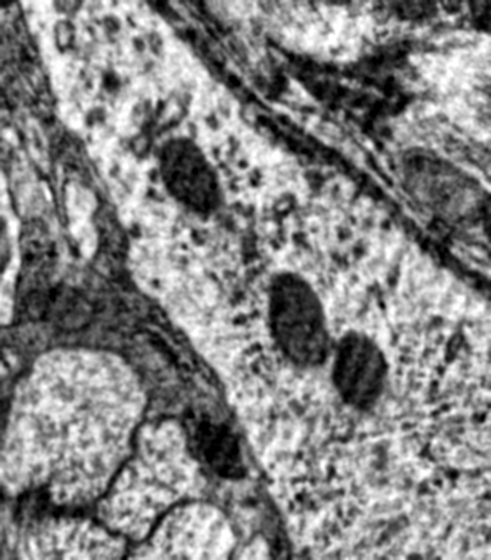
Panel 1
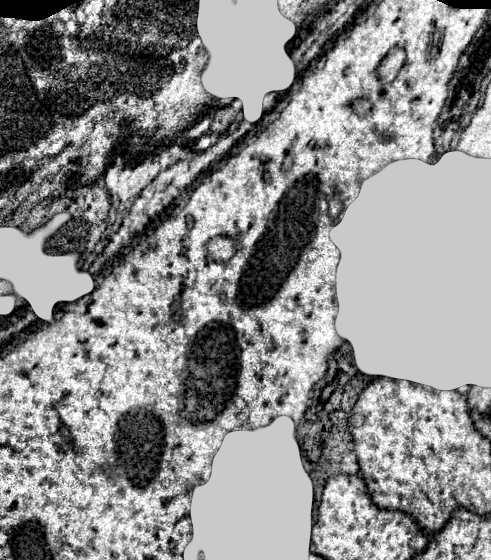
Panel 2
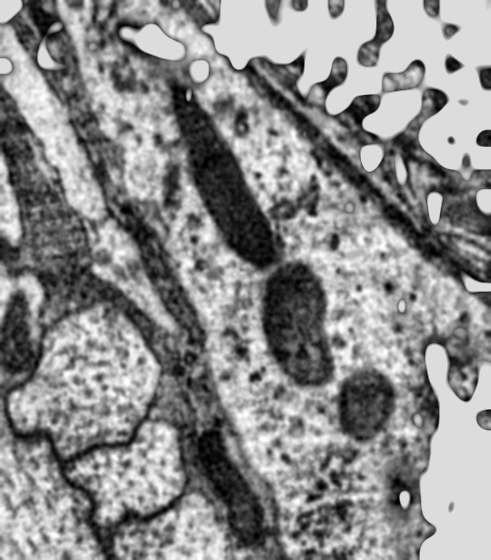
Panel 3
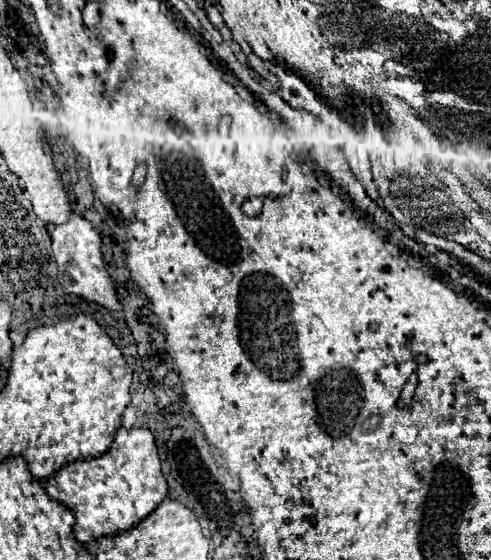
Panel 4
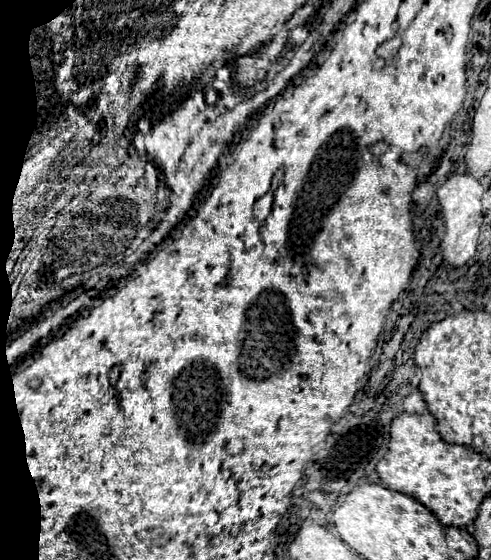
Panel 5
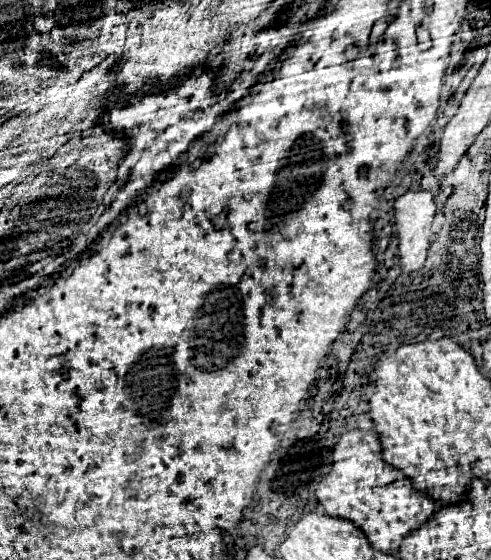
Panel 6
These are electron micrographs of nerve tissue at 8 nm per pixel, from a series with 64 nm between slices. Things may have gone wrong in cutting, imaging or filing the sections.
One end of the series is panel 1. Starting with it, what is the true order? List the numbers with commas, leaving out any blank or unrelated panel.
1, 6, 5, 2, 4, 3

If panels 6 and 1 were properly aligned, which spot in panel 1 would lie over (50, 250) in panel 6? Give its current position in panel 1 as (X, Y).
(453, 231)

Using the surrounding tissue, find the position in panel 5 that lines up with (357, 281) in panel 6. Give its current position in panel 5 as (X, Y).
(406, 268)

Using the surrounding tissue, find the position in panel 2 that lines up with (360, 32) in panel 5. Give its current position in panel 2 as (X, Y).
(328, 79)

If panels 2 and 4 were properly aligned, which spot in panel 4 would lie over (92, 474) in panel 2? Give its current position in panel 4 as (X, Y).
(385, 424)

